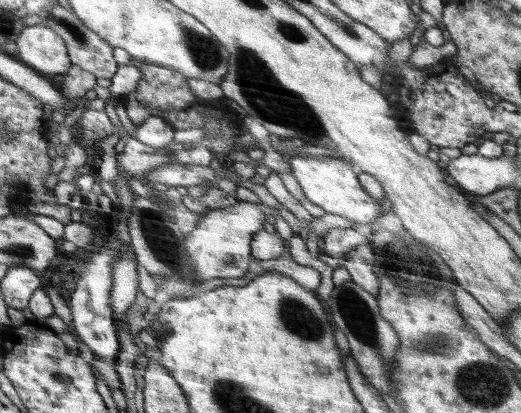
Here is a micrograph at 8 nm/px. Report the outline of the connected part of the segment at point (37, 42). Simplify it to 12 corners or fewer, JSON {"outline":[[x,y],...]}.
{"outline":[[43,24],[27,26],[19,56],[45,73],[72,69],[67,41]]}

